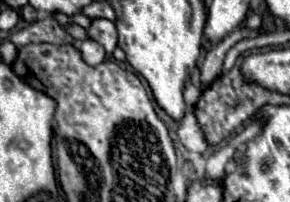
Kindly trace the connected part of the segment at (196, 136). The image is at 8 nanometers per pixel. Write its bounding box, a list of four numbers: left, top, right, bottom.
[178,108,208,152]

